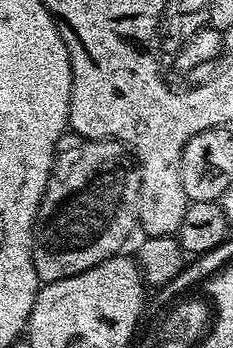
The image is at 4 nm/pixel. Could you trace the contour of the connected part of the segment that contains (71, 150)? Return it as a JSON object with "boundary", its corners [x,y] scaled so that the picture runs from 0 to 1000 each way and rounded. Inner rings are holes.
{"boundary":[[[318,379],[275,382],[236,428],[219,503],[167,589],[167,618],[150,626],[142,770],[172,813],[330,793],[433,759],[455,741],[494,739],[536,678],[597,638],[597,555],[609,537],[609,497],[524,408],[485,408],[472,397],[352,397]]]}

